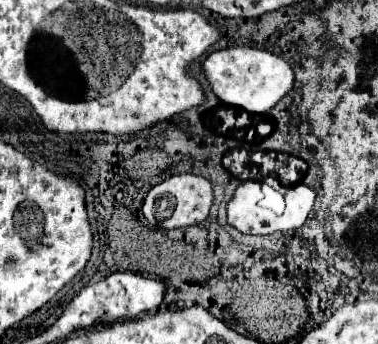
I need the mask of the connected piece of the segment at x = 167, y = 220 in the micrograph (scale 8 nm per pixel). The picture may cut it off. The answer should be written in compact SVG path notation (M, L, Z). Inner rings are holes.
M175 174L159 184L155 184L145 200L143 200L143 214L149 220L151 226L157 228L185 228L185 226L195 226L199 222L203 222L209 214L213 202L213 190L211 190L211 182L203 176L197 174Z

